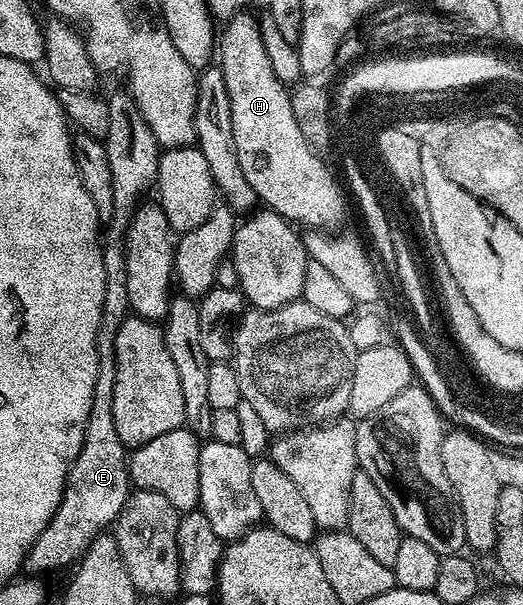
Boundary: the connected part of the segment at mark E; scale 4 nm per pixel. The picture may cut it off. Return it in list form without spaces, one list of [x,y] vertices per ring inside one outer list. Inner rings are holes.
[[[129,93],[108,95],[107,101],[111,112],[111,128],[107,128],[107,136],[103,141],[107,164],[111,164],[111,180],[115,184],[115,204],[113,217],[108,219],[103,230],[101,248],[105,283],[103,312],[97,333],[95,392],[91,400],[91,412],[87,416],[87,428],[83,432],[83,448],[79,448],[79,456],[75,456],[67,472],[61,499],[47,528],[39,532],[39,540],[35,540],[23,563],[26,571],[37,576],[44,575],[44,570],[61,570],[69,565],[72,567],[85,553],[85,549],[97,539],[98,534],[116,523],[119,512],[131,493],[129,454],[123,440],[119,440],[119,431],[115,428],[115,416],[111,409],[115,400],[115,336],[123,320],[131,314],[125,283],[125,241],[134,212],[148,195],[145,193],[154,189],[163,148],[155,140],[155,132],[147,128]]]

